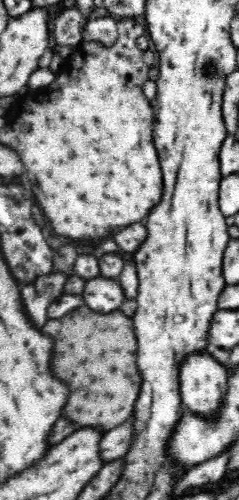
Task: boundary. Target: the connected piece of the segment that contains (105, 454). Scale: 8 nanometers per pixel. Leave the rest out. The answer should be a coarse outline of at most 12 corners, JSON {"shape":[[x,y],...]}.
{"shape":[[131,419],[106,431],[99,443],[104,464],[124,458],[133,443]]}

